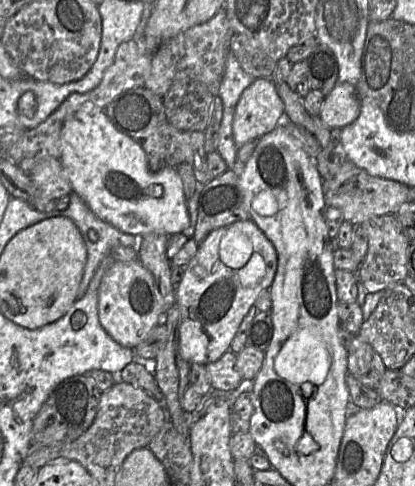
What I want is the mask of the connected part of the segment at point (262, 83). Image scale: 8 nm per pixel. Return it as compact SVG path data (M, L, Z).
M256 78L242 93L233 119L237 148L258 141L285 119L284 102L272 78Z

